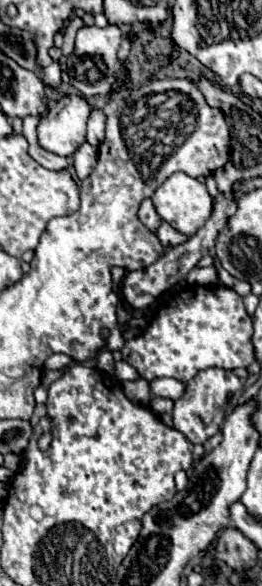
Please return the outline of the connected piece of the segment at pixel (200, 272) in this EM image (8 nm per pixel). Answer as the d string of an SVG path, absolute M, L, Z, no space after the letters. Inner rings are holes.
M213 266L209 268L195 268L191 270L191 274L187 274L187 282L189 284L217 284L219 278L217 278L217 272Z

